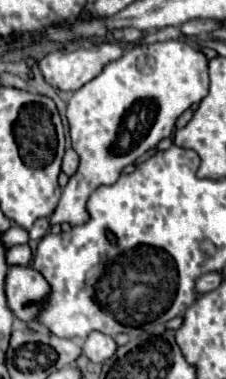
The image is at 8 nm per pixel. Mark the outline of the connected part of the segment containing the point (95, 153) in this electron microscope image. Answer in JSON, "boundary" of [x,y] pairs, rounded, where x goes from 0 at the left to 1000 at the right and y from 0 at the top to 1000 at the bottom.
{"boundary":[[[801,108],[597,119],[535,156],[473,166],[456,187],[332,240],[296,272],[314,372],[358,425],[341,456],[288,488],[217,588],[376,588],[376,541],[403,504],[447,488],[500,488],[544,441],[597,430],[712,367],[748,361],[783,309],[854,272],[881,272],[916,251],[916,235],[916,150]]]}

